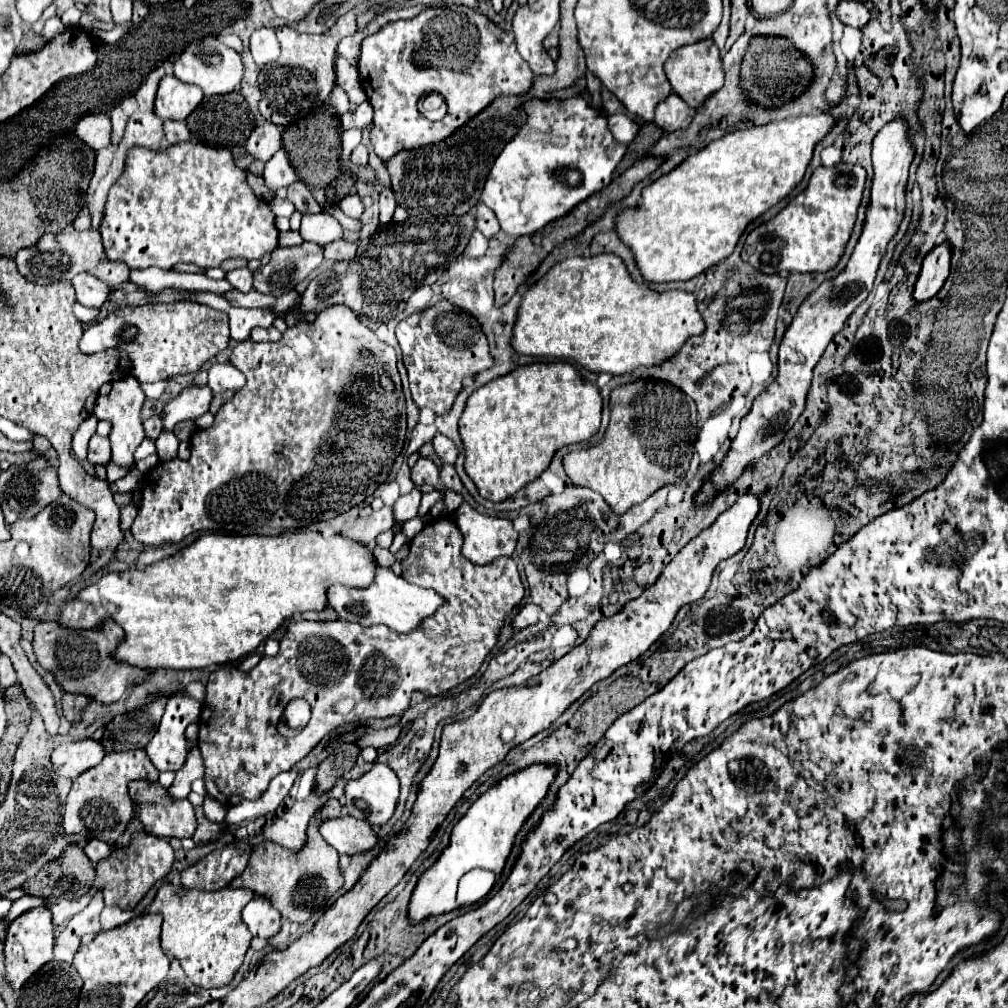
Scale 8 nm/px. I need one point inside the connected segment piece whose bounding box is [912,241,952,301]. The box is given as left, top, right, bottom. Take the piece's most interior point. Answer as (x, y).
(936, 266)

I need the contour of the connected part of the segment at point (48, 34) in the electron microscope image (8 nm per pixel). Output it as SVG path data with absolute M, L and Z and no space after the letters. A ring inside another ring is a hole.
M50 17L48 21L46 21L46 25L44 25L44 31L42 31L42 35L50 41L50 39L54 39L56 35L60 35L64 29L68 29L68 25L64 25L62 21L60 21L60 17Z

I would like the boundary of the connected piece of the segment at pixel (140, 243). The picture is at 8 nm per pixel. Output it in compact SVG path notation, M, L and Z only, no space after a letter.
M190 141L176 143L160 151L136 149L128 153L124 175L112 185L100 227L106 257L122 261L130 269L160 267L172 269L176 263L194 263L198 267L218 267L224 259L244 257L262 259L278 245L278 229L270 205L258 199L246 183L246 173L236 167L228 149L210 149Z

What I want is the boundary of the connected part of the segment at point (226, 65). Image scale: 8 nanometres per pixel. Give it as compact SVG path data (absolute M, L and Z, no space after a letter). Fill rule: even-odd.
M206 37L204 41L194 41L192 45L188 45L188 49L174 63L174 75L184 83L198 85L204 95L224 95L238 91L244 75L244 65L234 49L226 47L216 37Z

